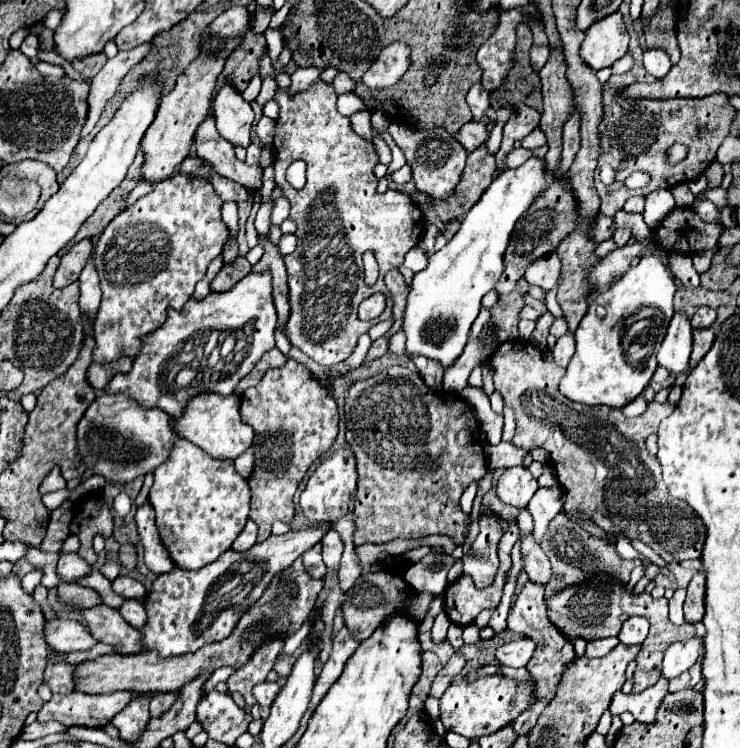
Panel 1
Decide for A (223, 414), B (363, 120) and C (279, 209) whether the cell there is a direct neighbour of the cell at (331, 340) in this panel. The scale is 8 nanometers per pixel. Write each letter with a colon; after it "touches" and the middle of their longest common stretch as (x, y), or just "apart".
A: apart
B: touches (356, 133)
C: touches (288, 205)

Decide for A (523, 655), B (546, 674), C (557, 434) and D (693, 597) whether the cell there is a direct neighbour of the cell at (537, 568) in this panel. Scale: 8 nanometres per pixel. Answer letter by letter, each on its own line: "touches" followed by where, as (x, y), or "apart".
A: apart
B: touches (535, 582)
C: apart
D: apart

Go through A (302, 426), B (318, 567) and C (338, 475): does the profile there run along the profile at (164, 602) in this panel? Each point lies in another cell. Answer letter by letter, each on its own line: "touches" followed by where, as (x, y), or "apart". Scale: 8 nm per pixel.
A: touches (264, 539)
B: touches (309, 548)
C: touches (320, 523)

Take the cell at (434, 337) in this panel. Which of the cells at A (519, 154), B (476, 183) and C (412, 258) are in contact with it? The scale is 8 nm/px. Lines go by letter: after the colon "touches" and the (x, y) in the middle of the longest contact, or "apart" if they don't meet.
A: touches (522, 163)
B: touches (479, 198)
C: touches (426, 266)

